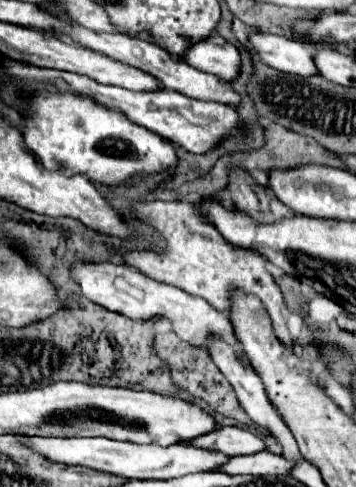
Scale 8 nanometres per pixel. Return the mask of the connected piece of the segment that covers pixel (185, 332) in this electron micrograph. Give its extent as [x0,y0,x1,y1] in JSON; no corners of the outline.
[70,260,244,356]

